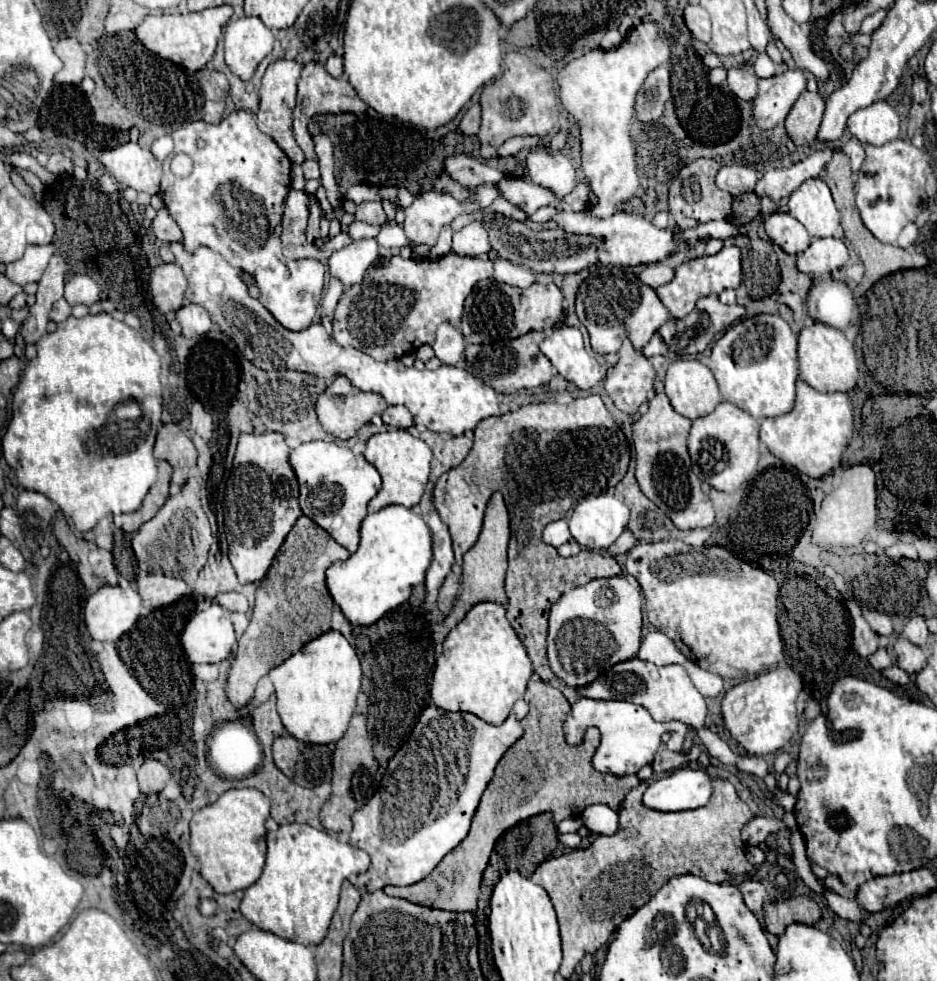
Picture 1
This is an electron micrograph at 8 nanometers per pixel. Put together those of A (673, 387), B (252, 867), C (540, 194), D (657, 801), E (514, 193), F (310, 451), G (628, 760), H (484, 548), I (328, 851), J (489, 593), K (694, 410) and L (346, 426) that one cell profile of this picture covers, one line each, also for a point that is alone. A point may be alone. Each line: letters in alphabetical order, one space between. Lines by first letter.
A K
B
C E
D
F
G
H J
I
L

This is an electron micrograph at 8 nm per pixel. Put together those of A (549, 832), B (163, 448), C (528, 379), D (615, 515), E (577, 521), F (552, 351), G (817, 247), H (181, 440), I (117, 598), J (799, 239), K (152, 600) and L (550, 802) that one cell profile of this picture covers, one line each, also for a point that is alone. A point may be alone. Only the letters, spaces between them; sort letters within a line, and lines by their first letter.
A
B H
C
D E
F
G
I
J
K
L

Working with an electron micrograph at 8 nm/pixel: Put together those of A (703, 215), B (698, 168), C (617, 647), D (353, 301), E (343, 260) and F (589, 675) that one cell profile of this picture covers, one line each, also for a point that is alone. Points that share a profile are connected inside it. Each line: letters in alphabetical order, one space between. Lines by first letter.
A B
C F
D
E

